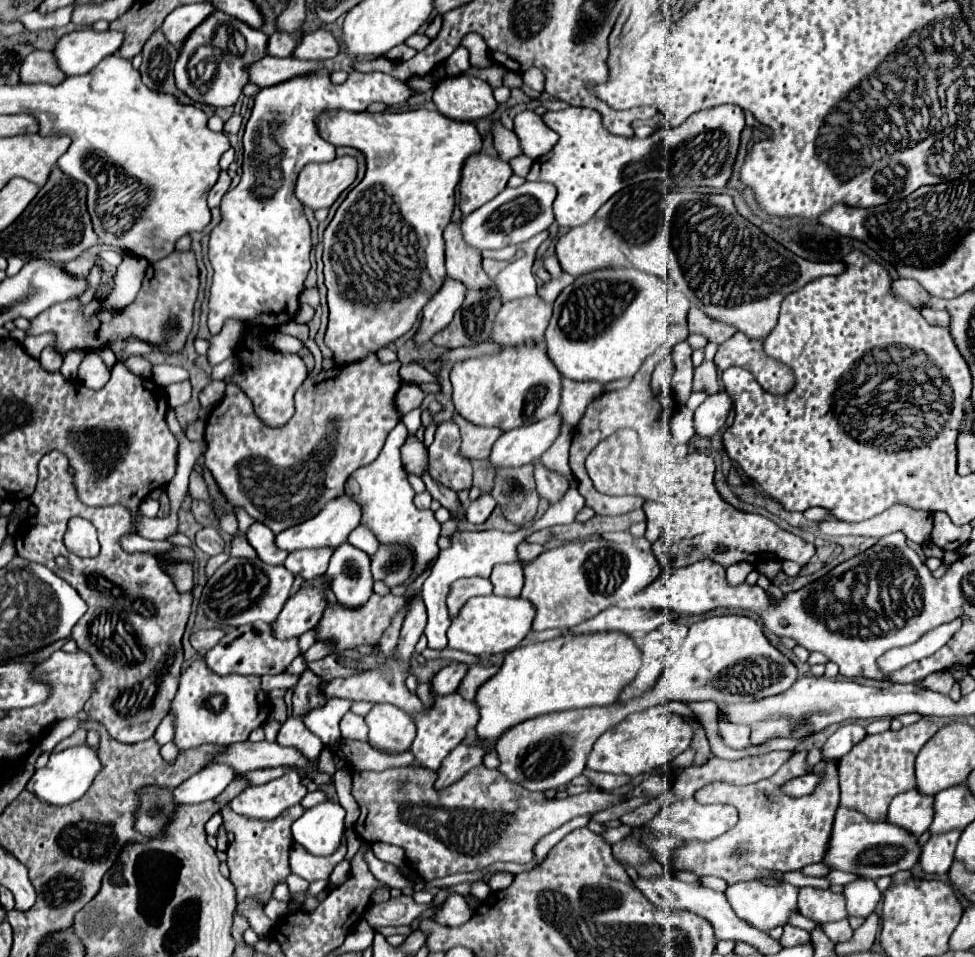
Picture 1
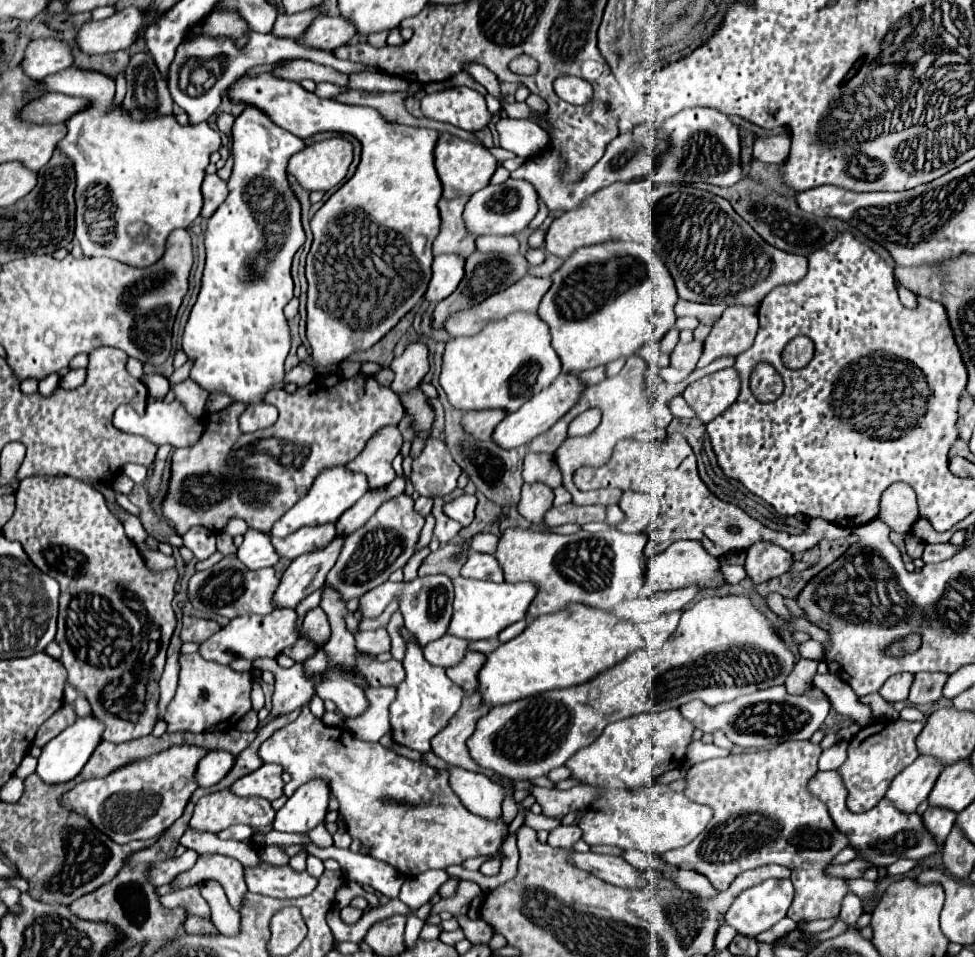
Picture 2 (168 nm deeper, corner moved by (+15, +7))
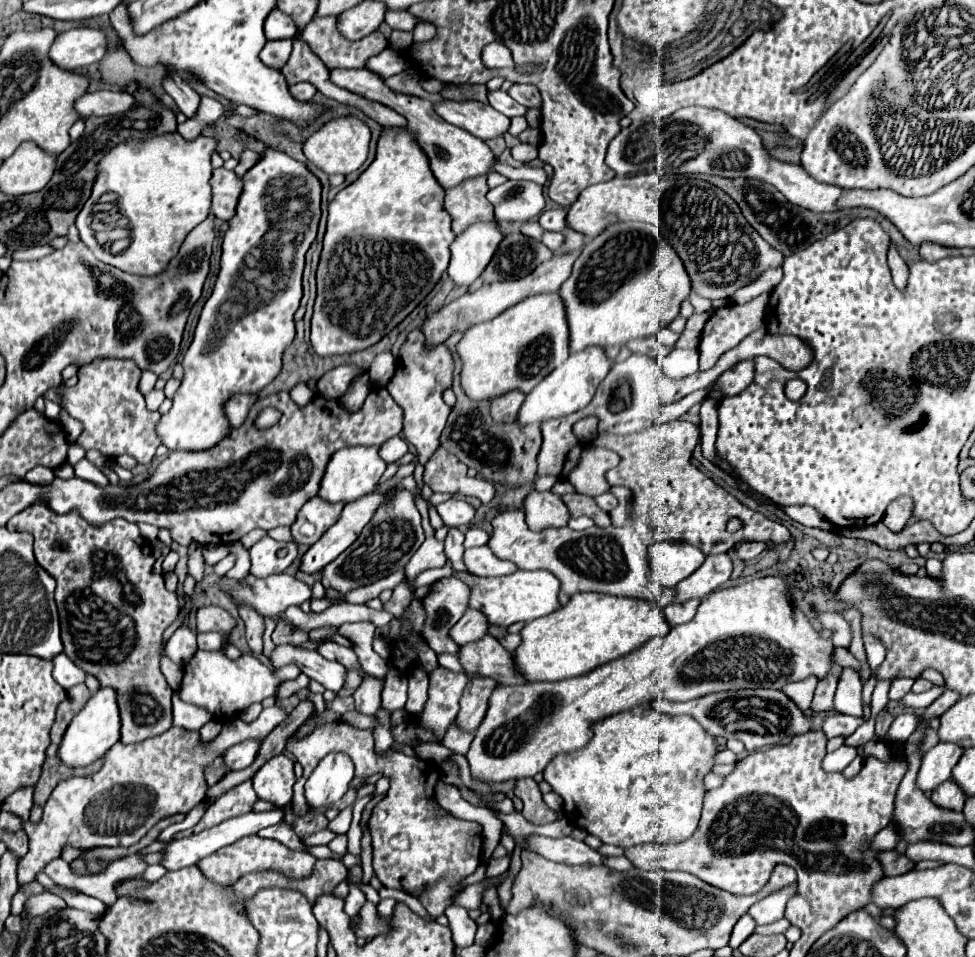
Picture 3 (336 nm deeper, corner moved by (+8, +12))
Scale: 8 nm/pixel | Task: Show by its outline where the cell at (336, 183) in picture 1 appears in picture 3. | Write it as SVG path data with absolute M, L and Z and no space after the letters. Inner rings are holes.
M340 116L326 122L318 132L314 132L304 142L304 154L310 162L322 168L328 176L330 174L350 174L358 170L368 158L368 144L370 144L370 128L358 116Z

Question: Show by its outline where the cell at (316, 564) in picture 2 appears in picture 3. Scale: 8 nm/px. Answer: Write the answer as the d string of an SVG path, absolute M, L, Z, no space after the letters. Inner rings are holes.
M372 492L370 496L354 500L352 504L346 504L340 520L304 554L300 570L306 574L314 574L322 570L328 562L332 562L340 552L344 552L358 538L362 528L372 520L376 508L388 502L392 494L394 492L390 494Z

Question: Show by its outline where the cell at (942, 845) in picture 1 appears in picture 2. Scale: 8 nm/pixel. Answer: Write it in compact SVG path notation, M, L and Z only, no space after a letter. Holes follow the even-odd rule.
M929 807L923 813L923 825L933 835L937 845L943 845L943 841L947 839L949 831L955 823L955 817L957 817L957 813L951 813L949 809L935 809L935 807Z

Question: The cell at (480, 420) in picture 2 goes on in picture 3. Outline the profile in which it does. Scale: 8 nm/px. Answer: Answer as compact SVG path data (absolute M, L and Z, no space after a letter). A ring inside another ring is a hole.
M508 392L500 398L492 398L492 418L496 422L516 422L524 398L522 392Z

